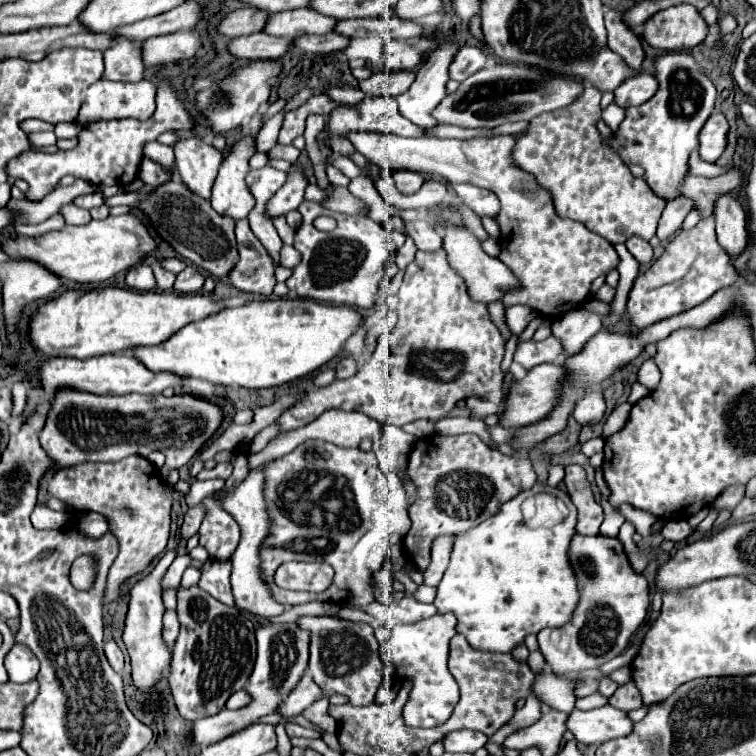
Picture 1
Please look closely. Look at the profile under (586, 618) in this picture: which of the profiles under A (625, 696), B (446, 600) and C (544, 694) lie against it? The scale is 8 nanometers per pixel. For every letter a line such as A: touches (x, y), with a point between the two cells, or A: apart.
A: apart
B: touches (578, 590)
C: touches (557, 674)

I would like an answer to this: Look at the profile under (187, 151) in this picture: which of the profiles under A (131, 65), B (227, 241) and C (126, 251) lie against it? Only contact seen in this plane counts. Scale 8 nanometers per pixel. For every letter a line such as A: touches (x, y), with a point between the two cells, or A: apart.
A: apart
B: touches (192, 191)
C: apart

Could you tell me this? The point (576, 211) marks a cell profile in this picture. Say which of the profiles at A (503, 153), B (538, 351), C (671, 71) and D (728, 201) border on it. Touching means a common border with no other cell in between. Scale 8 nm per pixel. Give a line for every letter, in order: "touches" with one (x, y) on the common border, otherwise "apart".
A: touches (551, 193)
B: apart
C: touches (614, 151)
D: apart

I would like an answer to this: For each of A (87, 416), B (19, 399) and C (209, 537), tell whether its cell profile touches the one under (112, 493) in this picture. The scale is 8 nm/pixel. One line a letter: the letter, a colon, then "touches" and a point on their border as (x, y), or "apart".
A: touches (89, 461)
B: apart
C: apart

